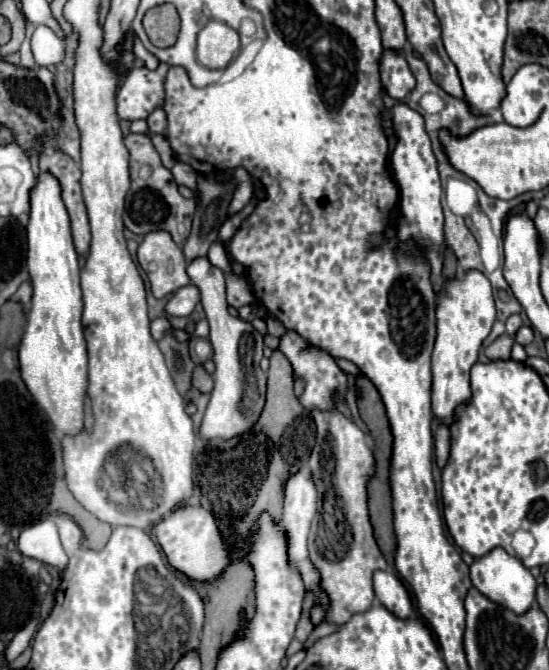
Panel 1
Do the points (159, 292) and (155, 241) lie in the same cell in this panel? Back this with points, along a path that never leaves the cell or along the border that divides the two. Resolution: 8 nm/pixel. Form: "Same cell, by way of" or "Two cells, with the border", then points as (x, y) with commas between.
Same cell, by way of (160, 264)

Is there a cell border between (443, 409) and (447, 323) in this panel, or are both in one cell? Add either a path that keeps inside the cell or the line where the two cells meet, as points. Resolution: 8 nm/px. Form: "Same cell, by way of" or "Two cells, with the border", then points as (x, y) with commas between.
Same cell, by way of (439, 366)

